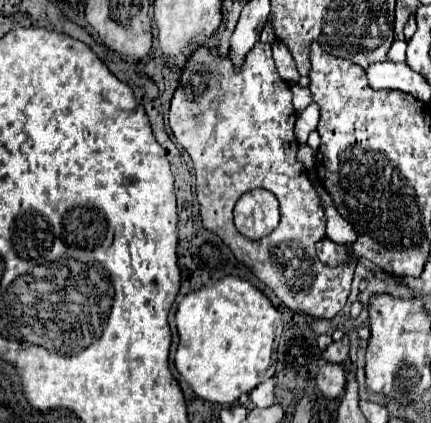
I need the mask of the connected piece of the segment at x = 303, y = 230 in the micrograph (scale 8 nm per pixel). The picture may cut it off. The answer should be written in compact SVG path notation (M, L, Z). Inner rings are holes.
M257 42L247 52L247 58L243 60L243 66L239 70L233 68L229 56L213 54L205 46L195 48L183 66L179 86L171 98L171 110L169 110L169 126L173 130L173 136L191 156L195 166L195 178L197 178L195 192L199 200L203 226L215 232L231 248L231 252L241 264L245 264L247 268L251 266L253 274L265 286L269 286L289 310L311 318L331 320L335 314L339 314L339 310L347 302L357 262L355 258L351 258L351 262L345 262L343 266L327 266L317 258L315 244L327 238L325 234L327 218L321 206L321 198L309 182L305 166L297 160L299 142L293 134L295 118L297 114L291 104L291 88L277 74L277 68L271 58L271 44L263 42ZM253 188L263 188L273 192L275 198L279 200L279 210L281 210L279 226L261 240L249 240L241 236L233 224L233 206L237 200L237 192L247 192Z

